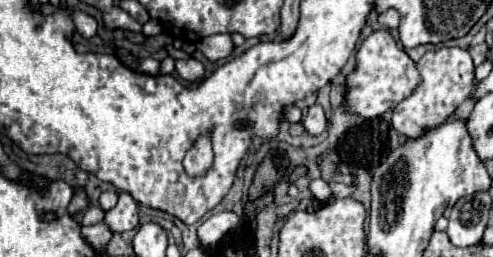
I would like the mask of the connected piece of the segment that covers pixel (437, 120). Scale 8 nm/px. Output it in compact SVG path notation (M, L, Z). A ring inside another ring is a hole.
M442 47L438 51L428 51L418 61L418 71L422 75L420 87L392 111L392 127L406 139L418 139L426 129L442 125L472 93L474 87L474 63L466 49Z

